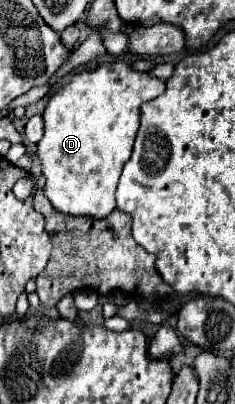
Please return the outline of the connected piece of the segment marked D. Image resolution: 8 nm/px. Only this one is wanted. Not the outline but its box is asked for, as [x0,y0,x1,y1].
[37,60,165,218]

